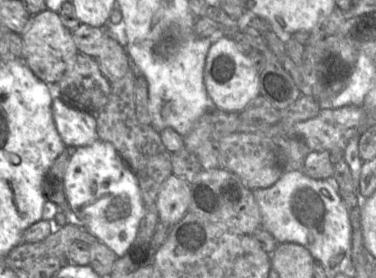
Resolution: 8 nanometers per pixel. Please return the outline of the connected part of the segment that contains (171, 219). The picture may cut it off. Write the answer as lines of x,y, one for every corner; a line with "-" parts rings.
174,173
170,174
162,184
156,201
159,220
175,225
189,211
190,197
189,183

